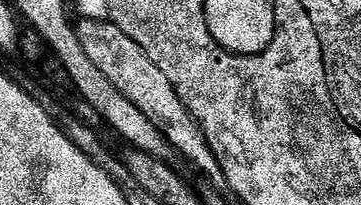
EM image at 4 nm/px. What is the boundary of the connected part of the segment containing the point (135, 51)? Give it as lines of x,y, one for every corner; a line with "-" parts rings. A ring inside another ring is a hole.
83,20
78,23
77,31
85,56
89,56
89,60
93,60
93,65
101,71
101,76
105,76
105,80
109,80
109,84
113,84
113,88
117,88
117,92
121,92
121,96
125,96
133,104
133,108
137,108
137,112
141,112
145,120
149,120
149,124
153,124
153,128
167,141
168,147
174,153
176,150
193,169
200,170
213,185
226,187
227,181
218,158
209,148
203,130
195,123
195,118
185,108
169,80
165,80
165,72
161,72
161,68
157,68
157,64
153,64
153,60
145,56
141,47
133,44
133,40
129,40
129,36
125,36
125,32
121,32
121,28
117,28
110,20

